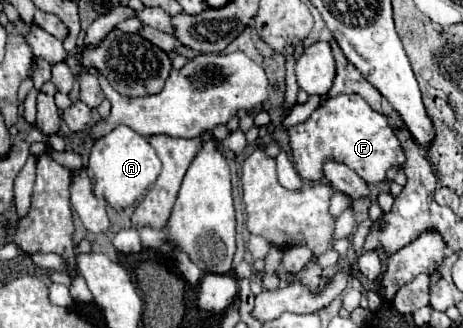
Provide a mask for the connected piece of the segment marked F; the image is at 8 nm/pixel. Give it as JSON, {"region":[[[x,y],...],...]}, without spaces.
{"region":[[[338,94],[322,102],[312,116],[296,126],[288,128],[292,162],[298,176],[304,182],[322,182],[322,162],[334,158],[334,162],[346,162],[368,184],[388,182],[388,170],[404,168],[406,156],[396,130],[390,126],[382,112],[376,112],[360,94]]]}

